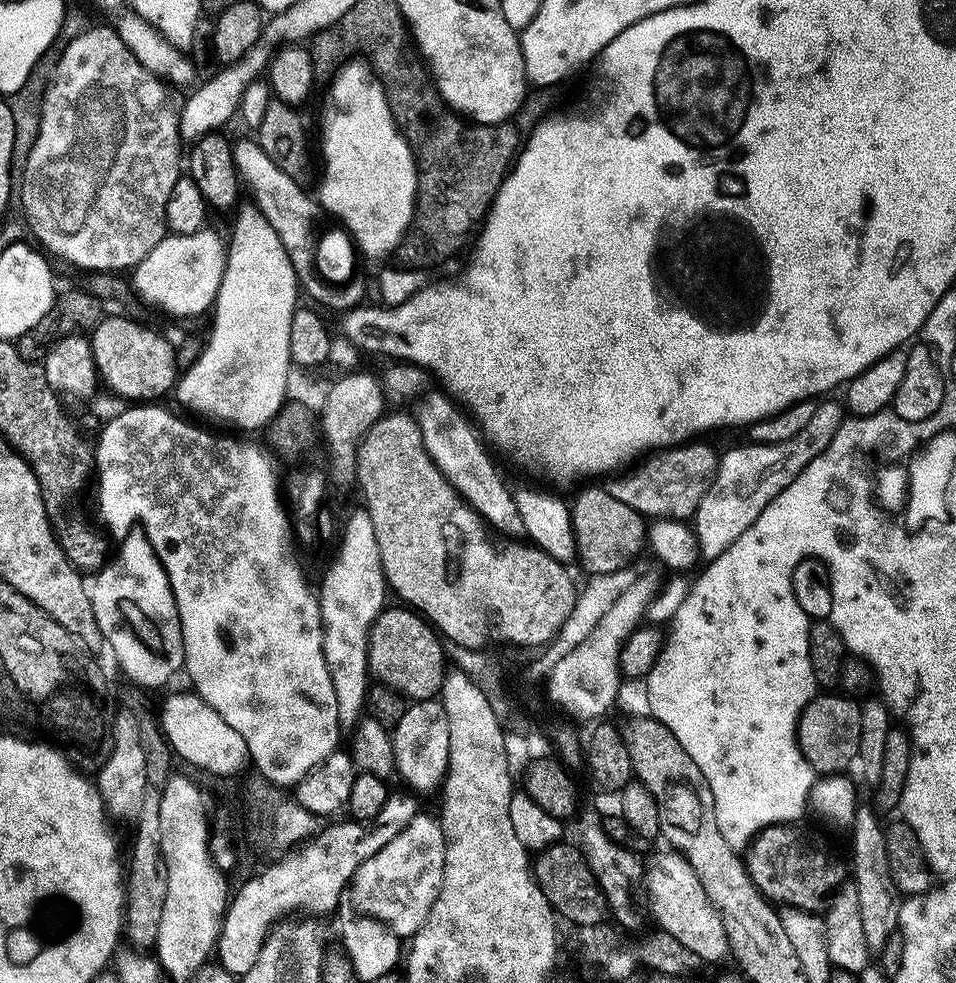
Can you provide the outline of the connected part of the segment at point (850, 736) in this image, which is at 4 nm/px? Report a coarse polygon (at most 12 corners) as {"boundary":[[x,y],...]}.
{"boundary":[[828,694],[800,716],[800,753],[821,777],[855,765],[861,705]]}

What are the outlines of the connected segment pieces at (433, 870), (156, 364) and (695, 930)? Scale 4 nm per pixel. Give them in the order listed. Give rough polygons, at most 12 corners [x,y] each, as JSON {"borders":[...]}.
{"borders":[[[421,814],[354,890],[401,940],[429,920],[444,881],[444,825]],[[109,315],[91,333],[99,379],[128,402],[178,383],[164,336]],[[674,850],[646,874],[657,927],[700,956],[729,960],[723,918]]]}

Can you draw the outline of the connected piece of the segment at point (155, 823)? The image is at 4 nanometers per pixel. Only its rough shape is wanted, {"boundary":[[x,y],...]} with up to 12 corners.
{"boundary":[[159,807],[140,813],[126,928],[151,949],[169,894]]}

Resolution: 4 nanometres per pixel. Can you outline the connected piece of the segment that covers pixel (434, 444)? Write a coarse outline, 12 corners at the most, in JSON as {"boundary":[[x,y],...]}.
{"boundary":[[440,390],[418,402],[424,449],[485,523],[525,535],[479,431]]}

